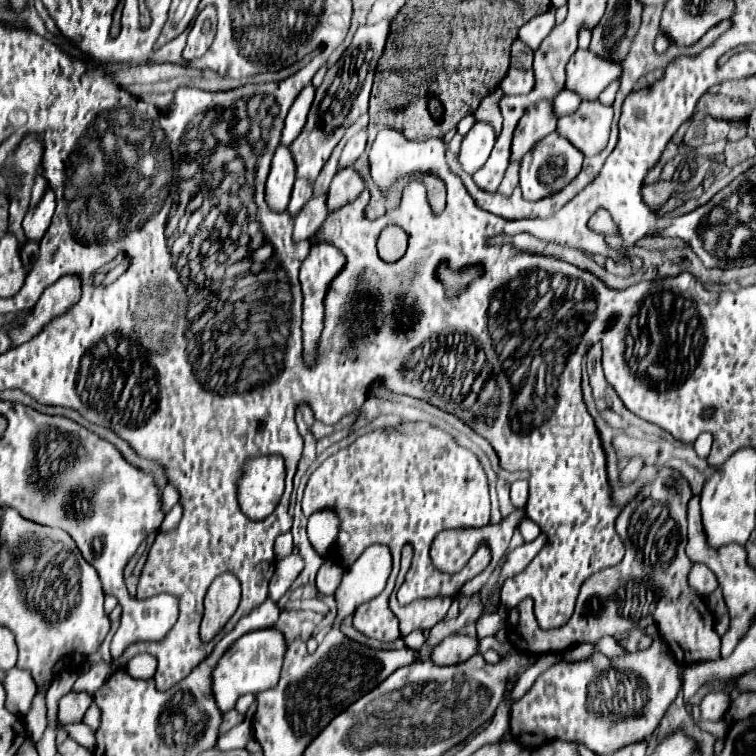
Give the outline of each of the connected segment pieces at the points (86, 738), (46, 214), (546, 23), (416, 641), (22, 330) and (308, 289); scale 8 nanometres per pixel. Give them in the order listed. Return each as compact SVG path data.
M78 722L78 724L58 724L60 730L66 730L70 738L74 738L78 744L82 744L84 748L88 750L94 750L94 730L90 730L84 722Z
M46 188L42 200L34 208L30 208L24 216L22 228L24 228L24 236L28 238L26 242L38 242L44 236L44 232L50 226L52 214L54 214L54 192L52 188Z
M550 8L546 14L526 22L520 30L518 30L518 38L528 44L530 48L538 48L540 42L546 38L546 34L554 28L554 8Z
M416 630L416 632L410 632L410 634L404 638L404 642L406 642L406 646L408 646L408 648L418 650L418 648L426 642L426 636L424 636L424 632L422 632L422 630Z
M64 276L54 286L48 286L44 294L40 296L36 308L32 314L26 316L22 324L14 324L8 330L10 336L10 346L20 346L22 342L28 342L34 338L38 330L42 330L52 318L60 316L62 312L68 312L74 304L80 300L80 278L78 276Z
M312 244L310 254L306 256L306 260L302 262L300 268L300 282L302 282L302 294L304 294L304 320L302 320L302 360L306 366L314 366L316 364L316 356L318 356L318 340L322 334L322 324L324 324L324 298L326 292L330 288L330 282L334 280L334 276L338 276L338 272L344 268L346 258L344 254L334 248L332 244Z

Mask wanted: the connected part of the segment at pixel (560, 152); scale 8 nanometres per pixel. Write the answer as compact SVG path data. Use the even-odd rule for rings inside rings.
M552 132L546 138L542 138L530 150L530 158L532 160L522 160L522 168L520 168L520 188L526 200L540 200L562 190L578 176L582 168L582 154L558 132Z

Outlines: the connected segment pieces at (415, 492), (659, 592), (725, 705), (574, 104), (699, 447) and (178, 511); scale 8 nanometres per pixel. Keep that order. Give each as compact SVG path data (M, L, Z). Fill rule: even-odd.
M402 422L394 428L374 430L360 436L348 448L332 454L310 476L302 498L304 516L312 516L316 510L324 508L340 512L342 524L334 552L344 568L352 566L372 544L384 544L392 552L394 566L386 588L370 602L360 604L354 612L354 628L380 642L400 638L398 620L388 608L388 596L394 588L400 552L406 544L414 548L414 558L397 592L398 602L403 606L417 600L415 593L420 594L420 598L460 596L462 586L485 570L491 560L491 554L482 560L472 560L456 574L440 572L430 560L432 538L436 538L438 532L448 528L480 528L488 524L490 496L488 480L476 454L462 448L448 432L428 422ZM474 514L478 514L478 520L474 520Z
M658 470L656 480L646 484L640 494L624 506L616 520L616 530L626 546L624 560L584 580L572 618L556 630L542 630L534 618L532 600L522 600L518 604L518 624L512 632L520 634L524 642L514 642L514 646L536 656L564 652L572 644L594 644L602 636L618 636L656 624L662 640L670 646L680 666L720 658L720 636L714 630L714 614L688 584L692 562L684 548L690 496L692 490L688 480L678 470ZM646 500L658 504L646 504Z
M706 694L702 704L700 704L700 716L702 720L718 722L730 708L732 700L726 694Z
M564 90L562 94L558 94L554 98L554 108L556 108L556 114L558 116L564 116L564 114L570 114L570 112L576 112L578 110L578 104L580 104L580 96L576 92L570 92L570 90Z
M708 432L700 434L698 440L694 442L694 448L696 448L696 452L698 452L700 458L708 458L708 454L710 454L710 446L712 446L712 436L710 436Z
M178 502L178 504L166 514L164 524L162 524L162 530L172 530L172 528L176 528L178 522L180 522L180 518L182 518L182 504Z

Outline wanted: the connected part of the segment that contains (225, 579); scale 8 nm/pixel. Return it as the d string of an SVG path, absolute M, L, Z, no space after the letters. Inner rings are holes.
M226 572L218 576L204 598L204 620L200 626L200 638L212 640L222 626L228 622L228 618L236 612L240 602L240 582L234 574Z

